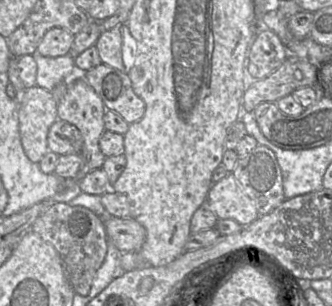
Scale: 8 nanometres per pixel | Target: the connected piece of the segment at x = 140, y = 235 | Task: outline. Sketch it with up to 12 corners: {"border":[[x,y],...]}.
{"border":[[133,218],[105,219],[120,252],[138,252],[145,228]]}

